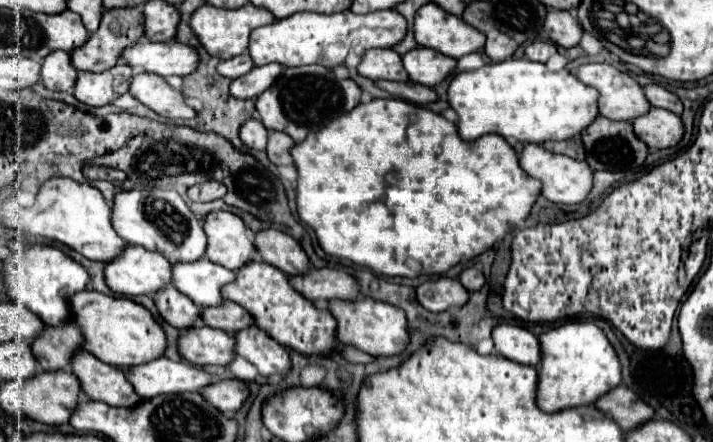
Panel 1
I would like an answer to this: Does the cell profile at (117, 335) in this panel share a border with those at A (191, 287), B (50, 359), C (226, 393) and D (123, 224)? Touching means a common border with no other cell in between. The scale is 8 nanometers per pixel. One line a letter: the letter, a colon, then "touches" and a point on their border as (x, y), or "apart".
A: apart
B: touches (80, 331)
C: apart
D: apart

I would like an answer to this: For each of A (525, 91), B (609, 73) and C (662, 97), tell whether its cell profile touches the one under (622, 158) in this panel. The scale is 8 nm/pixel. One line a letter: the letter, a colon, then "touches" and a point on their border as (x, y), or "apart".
A: touches (589, 124)
B: touches (613, 119)
C: apart

